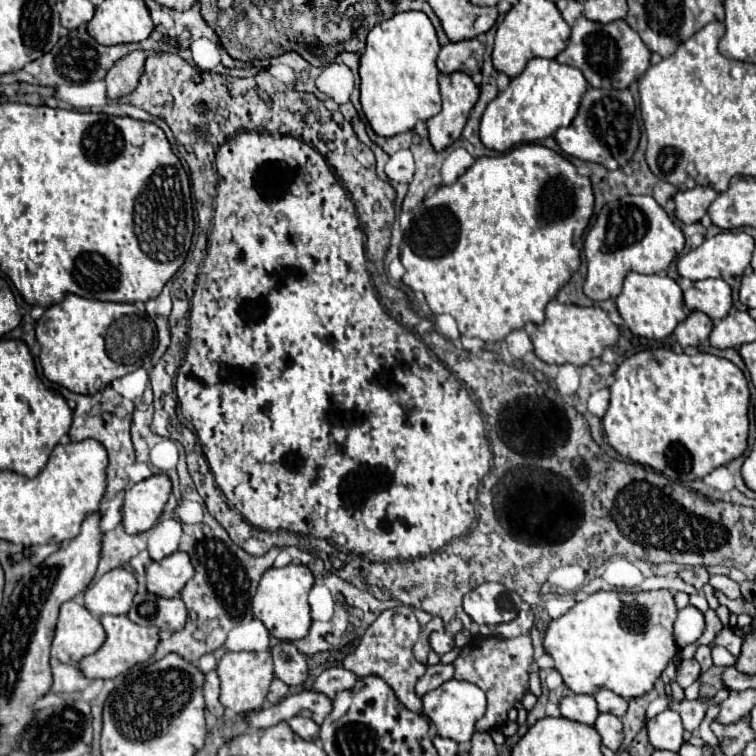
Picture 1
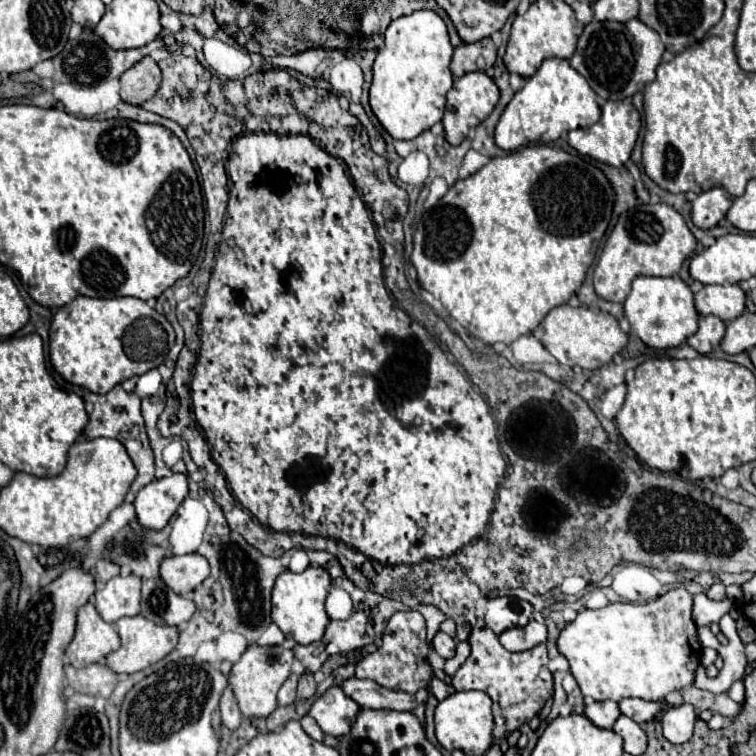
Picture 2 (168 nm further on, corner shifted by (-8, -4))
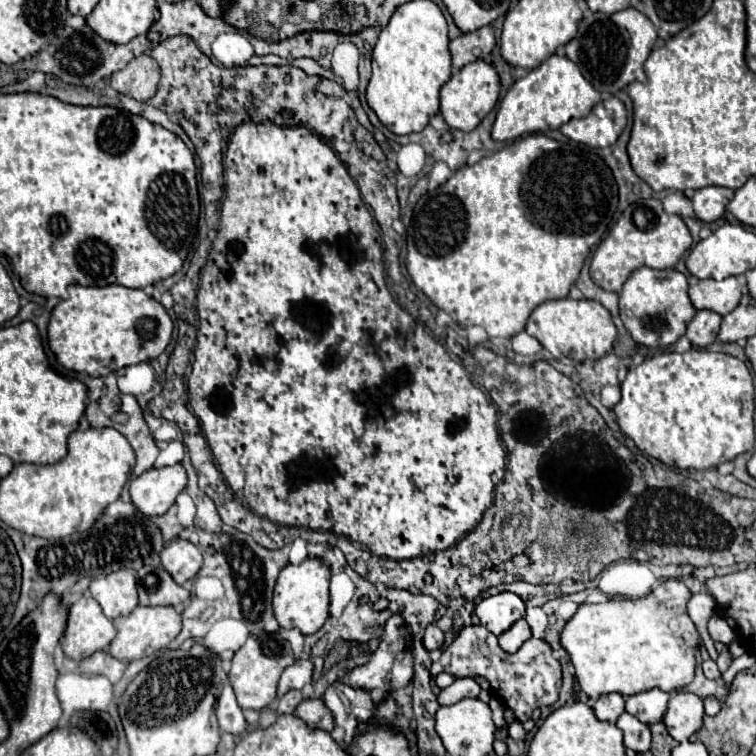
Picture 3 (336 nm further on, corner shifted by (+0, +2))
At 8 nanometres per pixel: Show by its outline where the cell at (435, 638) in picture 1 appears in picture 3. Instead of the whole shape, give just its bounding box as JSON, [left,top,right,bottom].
[423,623,443,651]

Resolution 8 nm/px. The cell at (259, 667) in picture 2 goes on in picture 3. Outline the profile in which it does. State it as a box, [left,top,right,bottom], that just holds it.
[229,633,295,709]

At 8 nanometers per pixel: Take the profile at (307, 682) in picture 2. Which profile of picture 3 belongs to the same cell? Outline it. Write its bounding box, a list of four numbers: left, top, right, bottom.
[277,691,303,715]

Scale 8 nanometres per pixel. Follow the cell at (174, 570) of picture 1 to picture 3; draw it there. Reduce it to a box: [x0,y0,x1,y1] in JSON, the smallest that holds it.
[161,537,203,585]

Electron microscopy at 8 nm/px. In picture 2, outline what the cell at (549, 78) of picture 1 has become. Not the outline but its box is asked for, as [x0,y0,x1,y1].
[495,59,601,151]

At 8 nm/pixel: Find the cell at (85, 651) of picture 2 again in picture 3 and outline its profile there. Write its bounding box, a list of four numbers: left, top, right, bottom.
[61,597,115,661]

